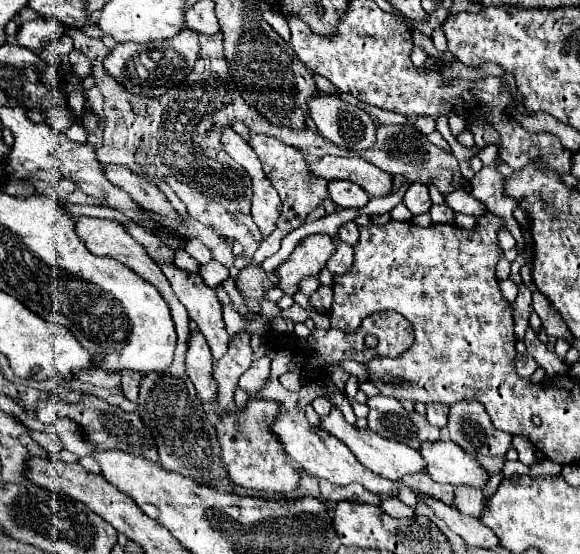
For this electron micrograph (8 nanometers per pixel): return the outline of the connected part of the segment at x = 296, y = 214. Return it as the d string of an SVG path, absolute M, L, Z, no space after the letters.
M249 132L249 146L255 150L257 158L261 160L261 166L263 166L263 172L265 176L271 180L273 188L279 192L281 196L281 202L283 202L283 212L281 212L281 218L277 222L277 230L273 234L269 234L269 238L265 238L261 244L259 244L259 250L253 254L253 258L243 258L239 256L237 260L237 268L245 268L247 264L261 264L265 258L273 256L277 250L279 250L279 244L281 240L295 228L299 228L303 224L303 220L307 218L307 214L317 208L325 198L327 198L327 180L323 178L315 178L309 174L307 170L307 162L303 160L303 156L293 148L293 146L287 146L283 144L281 140L277 138L271 138L271 136L265 136L265 134L253 134Z

